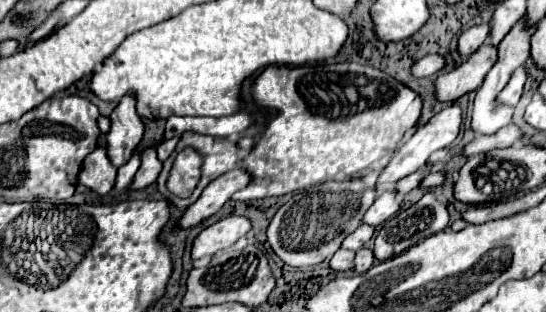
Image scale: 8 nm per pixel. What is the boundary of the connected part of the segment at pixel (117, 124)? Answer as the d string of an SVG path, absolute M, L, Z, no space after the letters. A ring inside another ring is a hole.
M125 95L111 113L111 129L107 133L109 159L115 167L129 161L131 153L143 139L143 121L135 111L133 95Z

